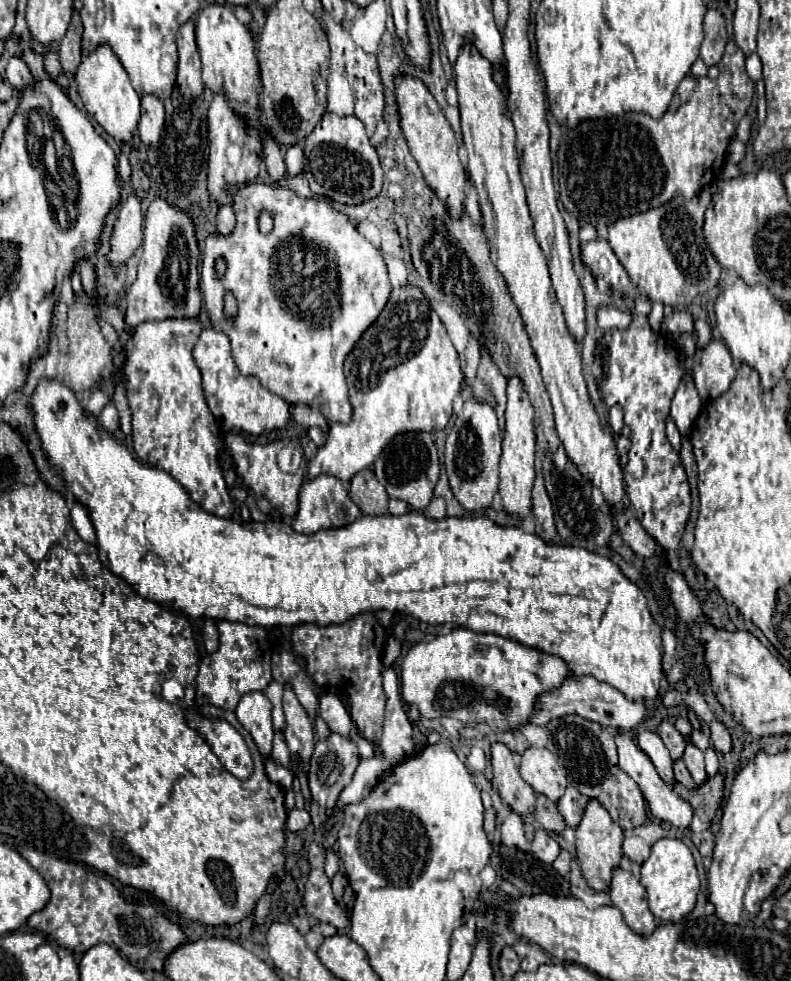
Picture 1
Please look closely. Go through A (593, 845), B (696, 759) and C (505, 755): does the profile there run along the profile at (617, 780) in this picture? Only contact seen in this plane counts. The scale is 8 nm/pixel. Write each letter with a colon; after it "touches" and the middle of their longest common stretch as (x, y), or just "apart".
A: touches (609, 814)
B: apart
C: apart

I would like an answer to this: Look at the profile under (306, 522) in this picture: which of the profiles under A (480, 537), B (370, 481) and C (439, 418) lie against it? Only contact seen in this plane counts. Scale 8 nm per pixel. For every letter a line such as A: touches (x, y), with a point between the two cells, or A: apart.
A: touches (321, 529)
B: touches (355, 503)
C: touches (320, 475)

